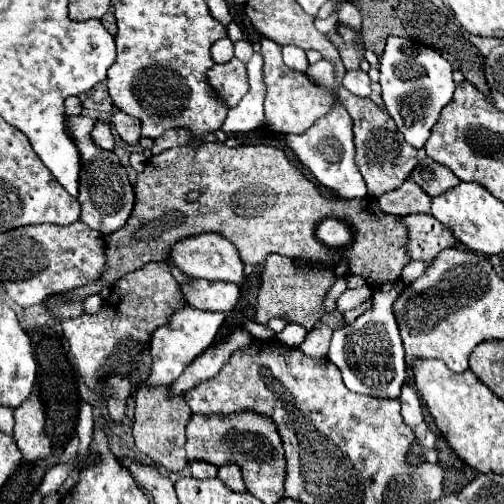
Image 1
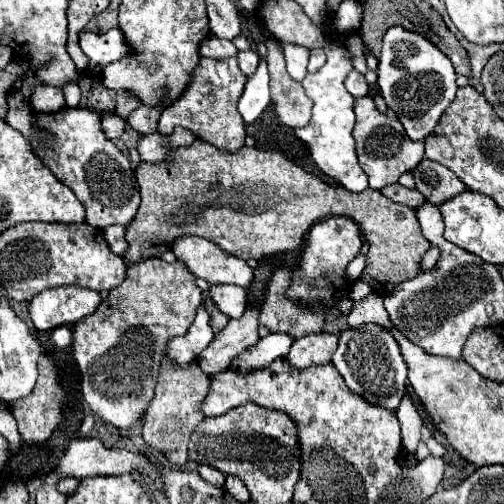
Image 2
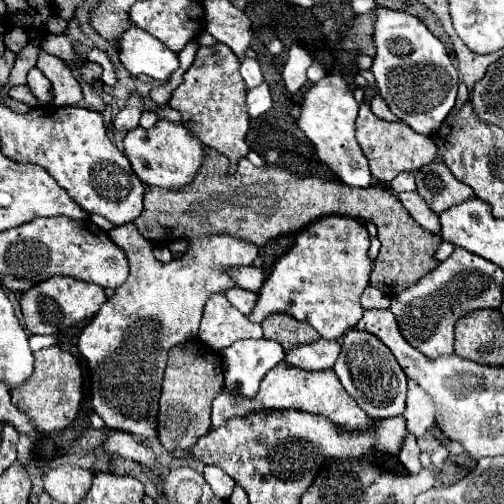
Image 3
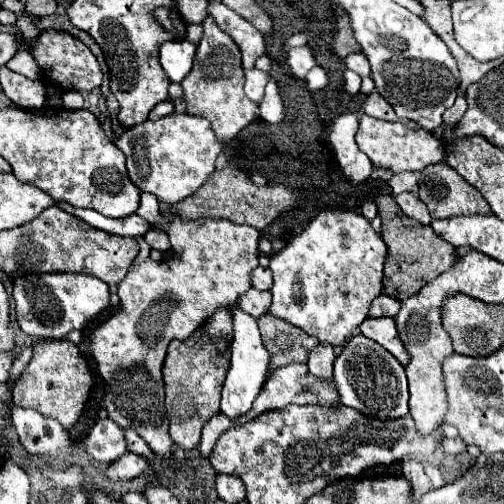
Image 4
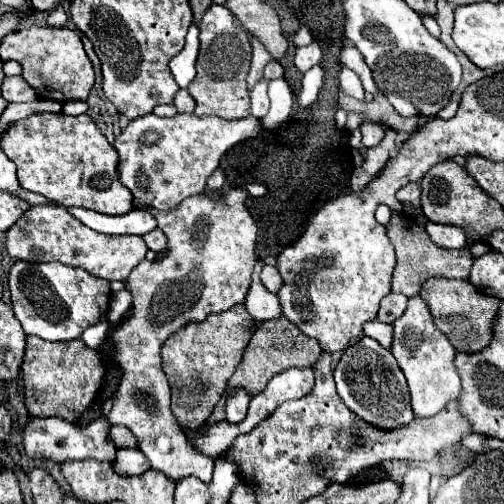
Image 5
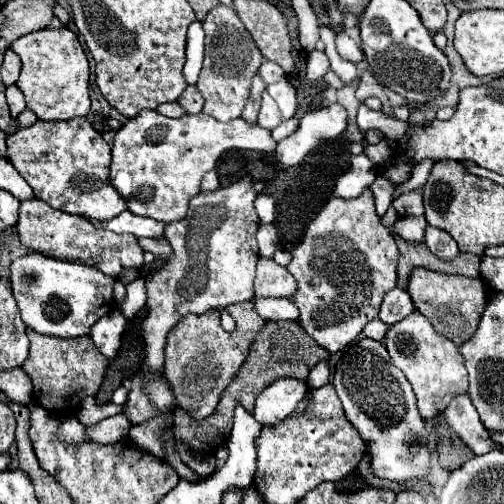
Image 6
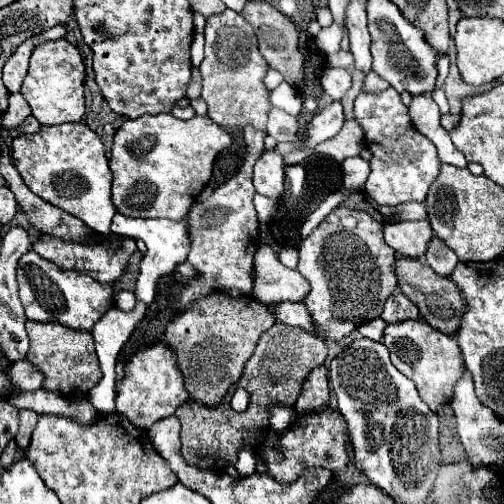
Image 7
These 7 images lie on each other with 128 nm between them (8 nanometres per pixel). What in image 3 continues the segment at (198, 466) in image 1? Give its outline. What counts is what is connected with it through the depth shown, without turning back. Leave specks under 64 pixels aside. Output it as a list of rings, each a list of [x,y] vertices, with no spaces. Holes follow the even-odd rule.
[[[204,466],[204,478],[206,482],[210,484],[210,488],[214,490],[214,494],[220,498],[220,500],[228,500],[232,490],[234,490],[234,480],[224,472],[220,470],[218,466]]]

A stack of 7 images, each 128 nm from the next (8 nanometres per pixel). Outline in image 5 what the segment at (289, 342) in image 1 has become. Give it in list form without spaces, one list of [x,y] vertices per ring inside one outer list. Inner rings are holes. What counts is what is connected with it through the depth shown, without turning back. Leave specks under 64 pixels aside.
[[[232,388],[230,396],[226,398],[226,420],[228,422],[242,422],[246,418],[248,404],[252,400],[252,394],[244,388]]]

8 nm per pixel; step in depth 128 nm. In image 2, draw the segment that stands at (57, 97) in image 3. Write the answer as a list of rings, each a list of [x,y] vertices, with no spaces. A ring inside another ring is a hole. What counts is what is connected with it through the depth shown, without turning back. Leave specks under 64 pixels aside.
[[[66,84],[62,88],[62,92],[64,92],[64,98],[66,98],[66,106],[76,108],[80,104],[80,88],[78,88],[78,84]]]

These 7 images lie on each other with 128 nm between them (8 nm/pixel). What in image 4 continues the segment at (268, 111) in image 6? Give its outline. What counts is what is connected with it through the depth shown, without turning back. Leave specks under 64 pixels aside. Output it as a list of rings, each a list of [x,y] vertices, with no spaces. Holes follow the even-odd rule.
[[[250,68],[250,70],[244,70],[244,76],[246,76],[246,86],[244,86],[246,96],[252,102],[260,102],[260,98],[264,96],[264,86],[268,82],[268,72],[262,72],[258,68]]]

